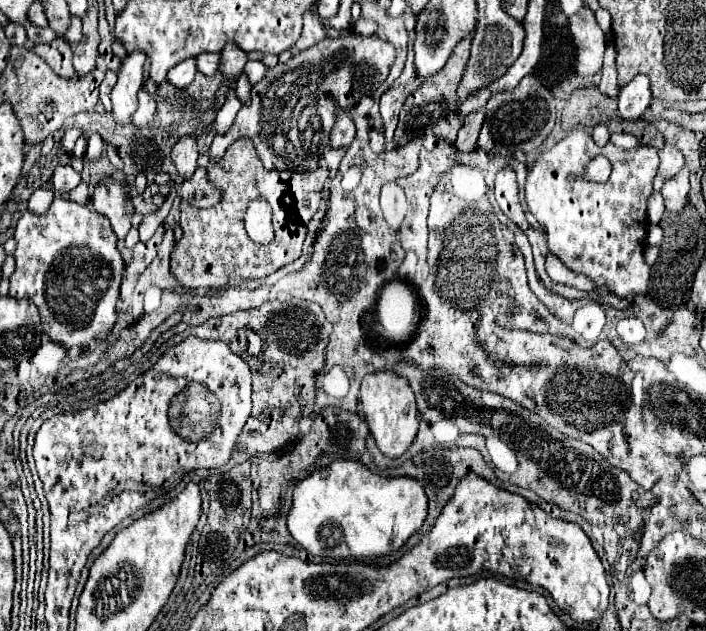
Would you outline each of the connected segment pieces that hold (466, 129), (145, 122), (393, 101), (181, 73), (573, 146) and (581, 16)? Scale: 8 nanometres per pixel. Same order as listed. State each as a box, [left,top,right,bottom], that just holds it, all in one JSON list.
[[455,110,485,152],[133,90,155,128],[379,88,409,144],[167,58,197,88],[525,130,659,304],[569,8,605,76]]

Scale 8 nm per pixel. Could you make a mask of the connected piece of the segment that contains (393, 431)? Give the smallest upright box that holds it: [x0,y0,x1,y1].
[359,372,419,458]

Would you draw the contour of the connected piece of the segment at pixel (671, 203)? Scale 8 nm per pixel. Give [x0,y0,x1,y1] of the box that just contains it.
[661,168,689,214]

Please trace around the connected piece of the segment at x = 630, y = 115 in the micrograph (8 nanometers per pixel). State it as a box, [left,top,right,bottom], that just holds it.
[619,76,651,120]

